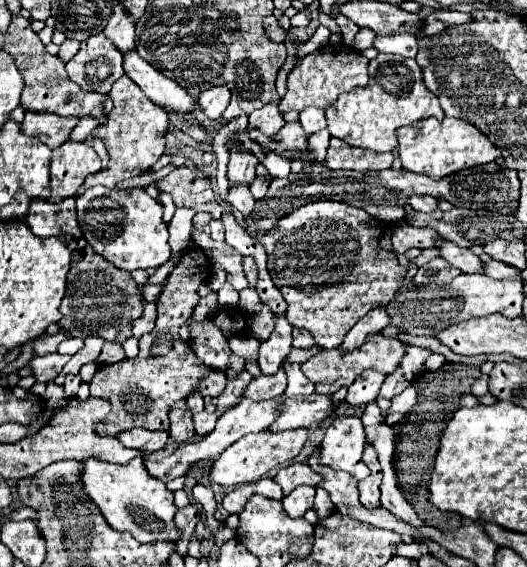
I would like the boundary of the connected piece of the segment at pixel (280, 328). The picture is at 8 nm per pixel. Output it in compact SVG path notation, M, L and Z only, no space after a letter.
M275 314L275 330L269 336L269 340L261 344L261 350L259 350L259 368L263 374L275 374L285 354L289 354L291 330L293 326L289 326L289 322L281 314Z

